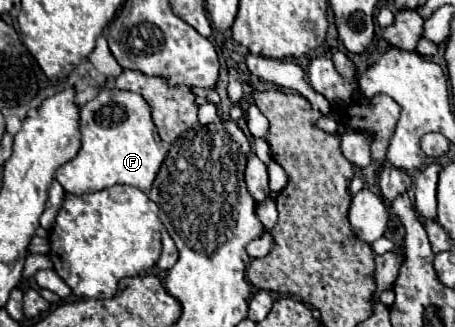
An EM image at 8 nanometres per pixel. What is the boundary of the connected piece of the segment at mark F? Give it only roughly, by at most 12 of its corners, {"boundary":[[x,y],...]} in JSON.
{"boundary":[[103,88],[55,180],[147,192],[165,150],[143,96]]}

